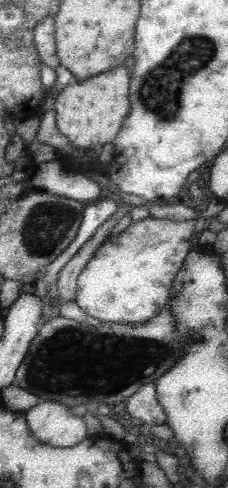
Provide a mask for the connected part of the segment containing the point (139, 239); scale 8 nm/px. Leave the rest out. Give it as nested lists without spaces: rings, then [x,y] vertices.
[[[144,218],[130,223],[128,228],[117,236],[103,242],[86,269],[80,274],[76,300],[90,316],[102,322],[144,323],[152,319],[166,307],[171,296],[174,277],[181,269],[185,257],[189,255],[190,235],[195,221],[193,219],[150,219]]]

